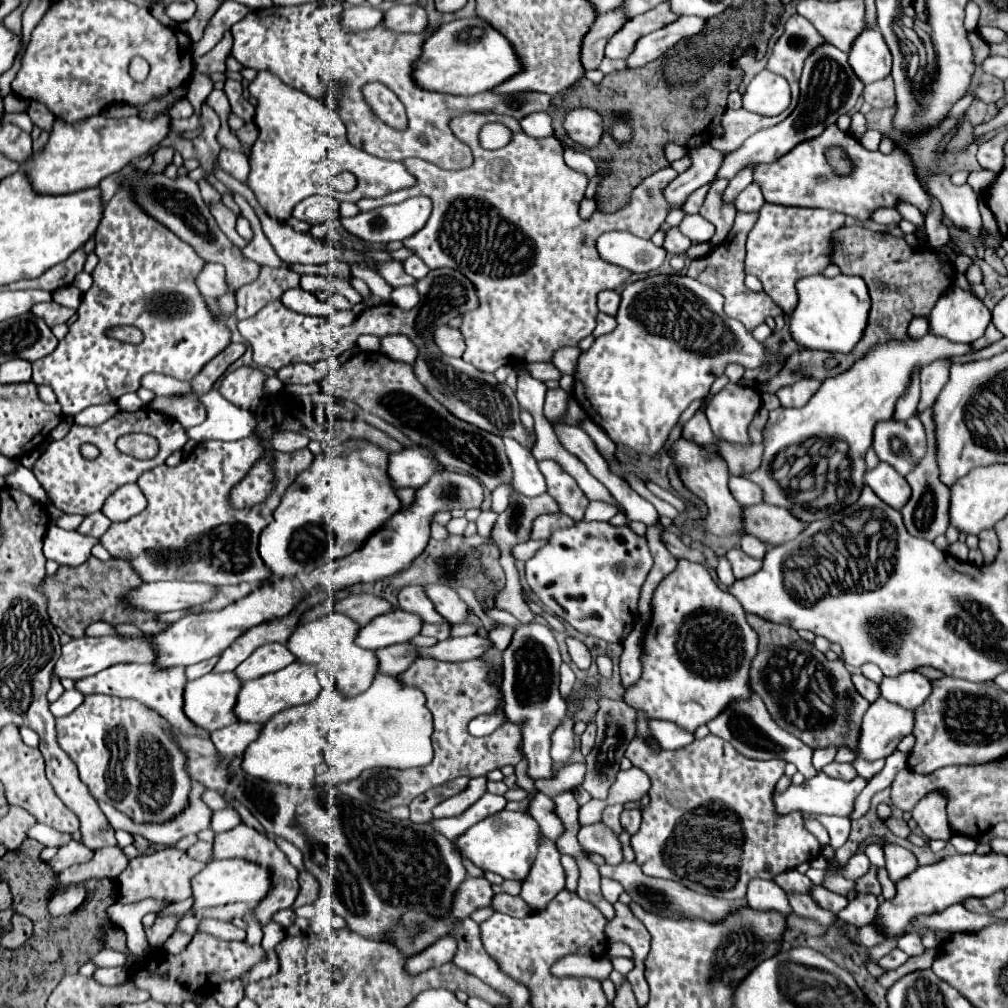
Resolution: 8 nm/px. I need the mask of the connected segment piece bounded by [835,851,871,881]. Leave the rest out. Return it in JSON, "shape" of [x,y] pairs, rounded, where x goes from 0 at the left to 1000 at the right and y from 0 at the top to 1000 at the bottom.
{"shape":[[[852,844],[852,846],[848,846],[848,848],[840,854],[840,858],[830,860],[828,866],[834,868],[834,870],[838,870],[838,872],[850,874],[850,872],[854,872],[854,870],[862,864],[862,860],[864,860],[864,856],[862,856],[860,848],[858,848],[856,844]]]}

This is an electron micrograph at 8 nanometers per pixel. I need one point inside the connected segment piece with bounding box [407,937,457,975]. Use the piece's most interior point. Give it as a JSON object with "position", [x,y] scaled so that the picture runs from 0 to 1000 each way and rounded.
{"position":[438,944]}

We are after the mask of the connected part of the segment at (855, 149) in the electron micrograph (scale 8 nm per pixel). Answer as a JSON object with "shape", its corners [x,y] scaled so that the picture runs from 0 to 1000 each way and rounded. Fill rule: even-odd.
{"shape":[[[822,124],[813,136],[795,140],[781,154],[769,158],[767,162],[751,164],[751,168],[747,168],[747,182],[755,184],[761,201],[814,205],[844,213],[852,219],[860,219],[862,211],[870,205],[886,205],[890,197],[906,201],[914,211],[922,209],[920,193],[916,193],[906,160],[898,148],[886,148],[882,154],[876,154],[874,150],[860,150],[848,136],[832,130],[830,124]],[[826,144],[834,144],[838,152],[846,156],[846,172],[834,176],[820,166],[818,148],[824,148]]]}

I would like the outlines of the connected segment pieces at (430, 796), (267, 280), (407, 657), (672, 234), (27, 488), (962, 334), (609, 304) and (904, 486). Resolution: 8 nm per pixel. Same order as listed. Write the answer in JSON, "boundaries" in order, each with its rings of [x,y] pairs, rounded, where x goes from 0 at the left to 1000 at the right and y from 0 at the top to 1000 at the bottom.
{"boundaries":[[[[453,771],[447,777],[436,779],[432,783],[426,783],[424,787],[420,787],[418,791],[414,791],[412,795],[408,795],[406,803],[408,803],[408,814],[410,816],[424,816],[428,813],[428,803],[432,799],[436,799],[438,795],[457,787],[465,777],[465,771]]],[[[259,265],[259,273],[251,281],[235,287],[233,291],[235,314],[251,314],[263,303],[267,303],[267,299],[279,297],[284,288],[297,284],[298,275],[296,271],[285,266]]],[[[408,638],[386,640],[380,644],[374,644],[372,650],[376,654],[376,668],[382,668],[382,670],[396,670],[414,654],[414,648]]],[[[666,225],[666,227],[660,229],[658,247],[660,247],[662,251],[680,251],[684,243],[686,243],[686,239],[674,229],[674,225]]],[[[21,463],[21,465],[17,465],[17,469],[11,469],[5,477],[13,485],[21,485],[23,489],[29,489],[29,493],[33,493],[35,497],[41,497],[43,501],[49,499],[45,485],[39,481],[39,477],[35,475],[35,471],[29,465]]],[[[941,285],[922,311],[922,326],[947,340],[965,340],[983,320],[983,309],[963,289]]],[[[596,289],[592,305],[602,313],[610,313],[614,307],[614,299],[616,299],[616,293],[612,289]]],[[[876,457],[866,467],[860,467],[858,479],[886,505],[894,505],[904,493],[904,483],[898,473],[894,473],[884,461],[878,461]]]]}

